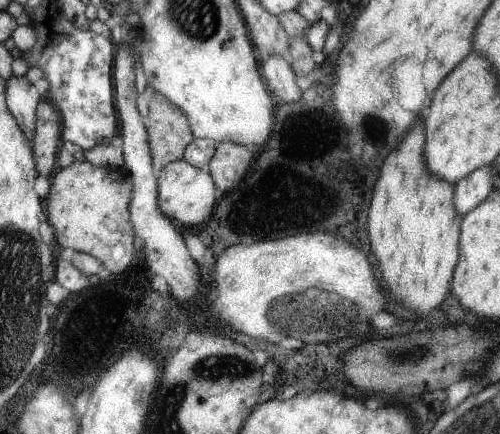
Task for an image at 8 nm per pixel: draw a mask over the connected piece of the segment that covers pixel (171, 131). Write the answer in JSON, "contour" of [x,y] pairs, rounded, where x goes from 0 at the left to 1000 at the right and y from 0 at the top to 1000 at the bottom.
{"contour":[[[310,212],[296,233],[292,283],[310,408],[336,376],[368,366],[368,348],[390,316],[368,256],[324,214]]]}

